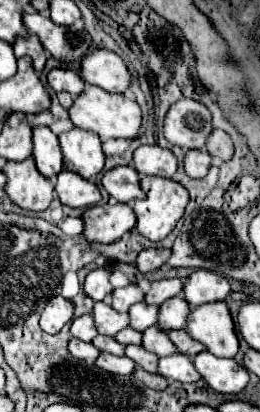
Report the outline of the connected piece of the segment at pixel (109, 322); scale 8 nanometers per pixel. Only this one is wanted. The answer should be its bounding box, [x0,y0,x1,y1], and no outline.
[94,301,130,335]

